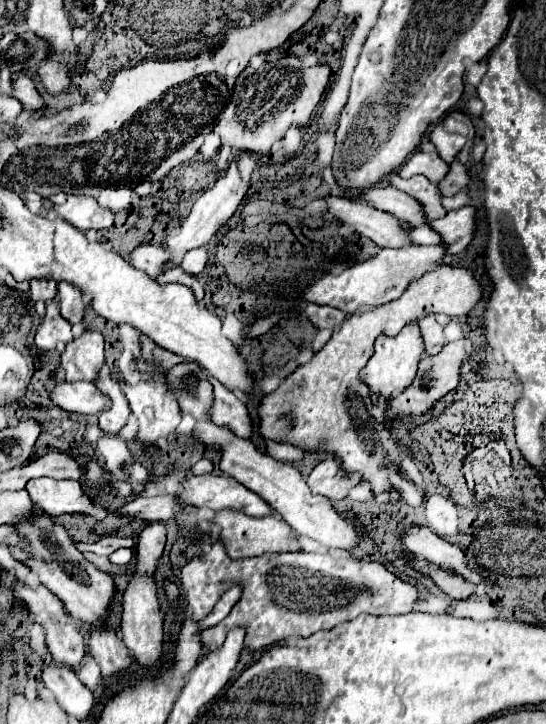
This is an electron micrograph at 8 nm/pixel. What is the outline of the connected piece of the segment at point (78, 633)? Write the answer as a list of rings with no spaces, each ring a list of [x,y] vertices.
[[[16,583],[12,587],[14,597],[30,611],[34,613],[34,621],[40,623],[46,631],[46,645],[50,649],[50,653],[54,655],[54,661],[64,665],[64,667],[78,667],[84,657],[86,657],[86,641],[82,635],[82,629],[78,625],[68,623],[70,615],[68,611],[64,611],[64,605],[60,603],[60,599],[56,599],[56,595],[52,595],[52,591],[48,591],[44,585],[38,587],[28,587],[24,583]]]

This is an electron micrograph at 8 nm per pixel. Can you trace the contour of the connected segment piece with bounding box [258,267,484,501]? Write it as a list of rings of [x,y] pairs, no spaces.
[[[438,267],[410,283],[400,299],[380,305],[374,311],[348,317],[312,361],[300,365],[276,391],[264,397],[258,411],[262,437],[292,443],[310,451],[326,451],[340,459],[344,475],[360,473],[362,481],[370,483],[376,499],[398,499],[400,493],[388,479],[390,467],[380,467],[380,457],[384,453],[380,441],[384,439],[384,433],[390,431],[384,429],[382,421],[370,417],[370,407],[366,407],[370,391],[360,383],[360,371],[372,357],[374,341],[380,333],[398,335],[404,325],[422,319],[428,313],[444,313],[448,317],[466,315],[482,299],[482,293],[484,287],[472,269]]]

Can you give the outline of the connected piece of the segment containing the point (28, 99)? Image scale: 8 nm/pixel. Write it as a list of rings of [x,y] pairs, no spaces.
[[[22,75],[22,77],[14,77],[14,83],[12,83],[12,95],[16,99],[22,101],[22,105],[26,109],[40,109],[42,107],[42,97],[38,95],[32,79],[28,75]]]

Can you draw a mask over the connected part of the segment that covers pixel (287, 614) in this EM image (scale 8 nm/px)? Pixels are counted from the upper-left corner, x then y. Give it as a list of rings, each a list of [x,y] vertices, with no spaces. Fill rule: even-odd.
[[[212,543],[210,551],[204,555],[198,555],[190,559],[180,569],[180,583],[186,595],[186,603],[192,609],[192,619],[200,621],[204,615],[212,611],[212,607],[218,603],[220,595],[228,587],[242,587],[240,601],[232,607],[230,615],[220,621],[216,627],[204,629],[200,633],[200,641],[210,651],[214,647],[222,647],[226,635],[234,627],[244,627],[244,649],[248,651],[260,651],[264,647],[270,647],[272,643],[284,643],[294,641],[296,637],[308,637],[320,629],[332,629],[340,623],[352,621],[362,613],[370,615],[404,615],[412,613],[414,605],[420,601],[418,587],[410,585],[408,581],[402,581],[394,573],[390,573],[382,563],[368,563],[368,561],[354,561],[354,559],[334,559],[328,553],[282,553],[282,555],[260,555],[260,557],[248,557],[248,559],[228,559],[228,553],[224,551],[224,543]]]

